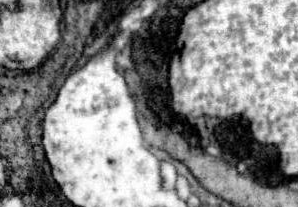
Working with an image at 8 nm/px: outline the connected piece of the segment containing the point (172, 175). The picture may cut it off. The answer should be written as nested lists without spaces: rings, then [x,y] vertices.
[[[169,161],[161,163],[161,177],[163,177],[165,189],[173,189],[171,185],[175,185],[175,181],[177,181],[177,171],[175,171],[175,167]]]

